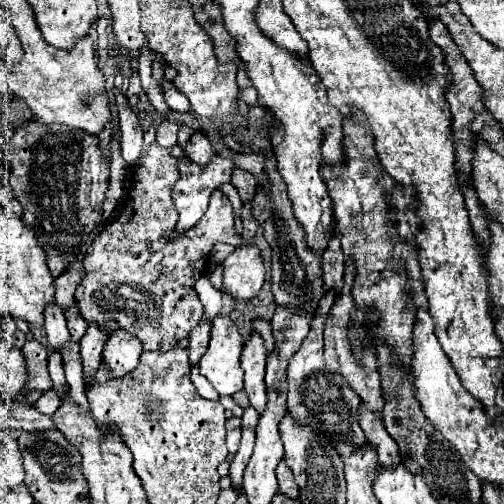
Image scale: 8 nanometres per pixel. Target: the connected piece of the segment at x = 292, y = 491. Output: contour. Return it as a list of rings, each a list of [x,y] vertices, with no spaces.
[[[280,462],[278,468],[276,468],[276,474],[278,474],[278,488],[282,494],[290,496],[292,500],[298,498],[298,484],[290,472],[290,468],[286,466],[286,462]]]

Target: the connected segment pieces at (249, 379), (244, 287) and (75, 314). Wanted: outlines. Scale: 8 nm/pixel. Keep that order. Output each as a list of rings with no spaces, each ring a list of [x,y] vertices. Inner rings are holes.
[[[256,330],[250,334],[250,340],[244,344],[240,366],[244,370],[244,390],[250,396],[250,404],[258,412],[262,412],[266,406],[266,384],[264,384],[266,344]]]
[[[242,244],[238,246],[224,262],[224,288],[228,296],[234,300],[252,300],[264,280],[266,280],[266,268],[262,260],[262,252],[256,244]]]
[[[72,304],[68,310],[66,310],[66,324],[68,324],[68,328],[70,328],[70,336],[72,336],[72,340],[82,340],[82,336],[84,336],[84,332],[86,332],[86,322],[82,320],[82,314],[78,312],[78,306],[76,304]]]

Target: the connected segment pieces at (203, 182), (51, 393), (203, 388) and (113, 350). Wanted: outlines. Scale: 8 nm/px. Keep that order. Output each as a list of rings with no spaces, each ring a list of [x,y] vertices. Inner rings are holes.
[[[234,154],[234,156],[216,156],[214,160],[210,160],[206,166],[198,166],[190,160],[182,160],[178,158],[178,172],[180,172],[180,178],[176,180],[174,188],[172,188],[172,202],[174,202],[174,208],[178,210],[180,218],[178,218],[178,224],[176,224],[176,234],[182,236],[186,230],[194,228],[194,224],[202,218],[202,214],[206,212],[208,208],[208,202],[210,202],[210,196],[220,190],[220,186],[224,182],[230,182],[230,176],[232,176],[232,168],[234,166],[240,166],[240,168],[246,168],[248,172],[254,174],[256,180],[264,180],[264,164],[266,164],[266,156],[264,154]]]
[[[48,390],[48,392],[42,394],[40,400],[36,402],[36,410],[40,410],[42,414],[54,414],[58,406],[60,406],[60,398],[58,398],[56,390]]]
[[[198,364],[192,366],[190,371],[190,379],[194,384],[196,391],[200,396],[209,400],[218,400],[219,394],[213,386],[199,372]]]
[[[120,328],[118,332],[112,332],[108,344],[104,346],[102,362],[112,370],[114,376],[126,376],[138,366],[140,354],[142,342],[134,334]]]

